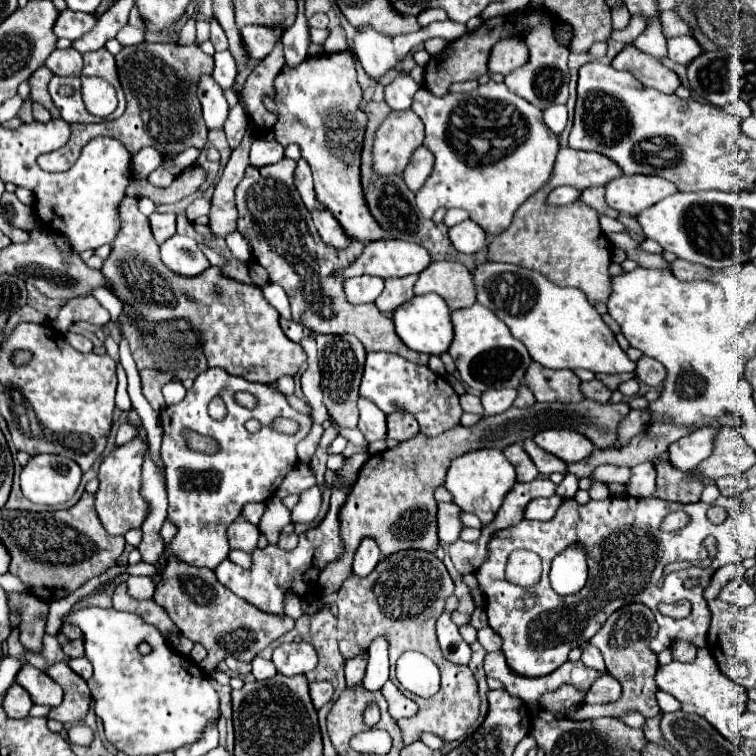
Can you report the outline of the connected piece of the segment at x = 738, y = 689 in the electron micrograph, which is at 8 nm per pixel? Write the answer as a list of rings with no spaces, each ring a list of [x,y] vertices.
[[[707,647],[699,649],[697,657],[691,663],[671,661],[667,665],[660,665],[655,680],[659,689],[670,693],[677,701],[681,701],[681,709],[685,713],[701,715],[721,735],[739,747],[743,737],[737,733],[737,725],[741,725],[739,719],[745,711],[748,711],[746,707],[747,691],[731,679],[727,679],[723,673],[719,673],[719,667]]]

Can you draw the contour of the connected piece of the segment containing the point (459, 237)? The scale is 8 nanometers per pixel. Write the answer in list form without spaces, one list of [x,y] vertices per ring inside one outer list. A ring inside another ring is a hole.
[[[471,219],[451,227],[449,239],[459,253],[477,253],[487,245],[487,233]]]

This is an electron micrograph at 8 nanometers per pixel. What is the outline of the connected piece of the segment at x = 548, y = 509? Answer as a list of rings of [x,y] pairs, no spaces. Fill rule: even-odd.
[[[553,495],[553,497],[547,497],[547,499],[533,499],[527,507],[525,507],[525,519],[531,519],[531,521],[549,521],[559,505],[561,505],[561,497]]]

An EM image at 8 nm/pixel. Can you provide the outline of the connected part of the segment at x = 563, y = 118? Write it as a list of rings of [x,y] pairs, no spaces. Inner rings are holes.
[[[549,105],[549,107],[543,111],[543,117],[545,117],[547,127],[549,127],[555,135],[561,135],[561,131],[563,131],[565,125],[567,125],[567,107],[565,107],[565,105]]]

